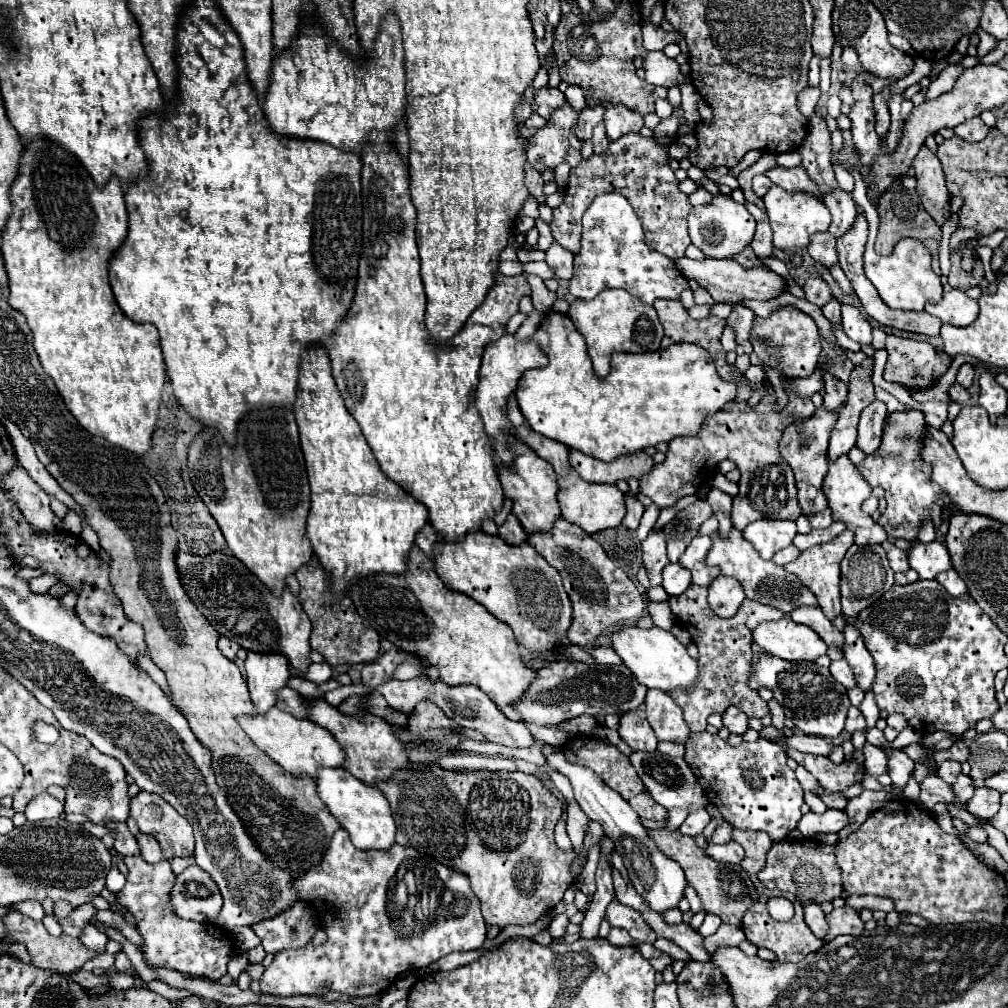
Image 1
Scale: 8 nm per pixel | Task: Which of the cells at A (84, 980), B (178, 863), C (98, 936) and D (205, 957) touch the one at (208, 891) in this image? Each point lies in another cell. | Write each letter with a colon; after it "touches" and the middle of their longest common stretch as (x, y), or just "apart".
A: apart
B: touches (185, 868)
C: apart
D: touches (178, 914)

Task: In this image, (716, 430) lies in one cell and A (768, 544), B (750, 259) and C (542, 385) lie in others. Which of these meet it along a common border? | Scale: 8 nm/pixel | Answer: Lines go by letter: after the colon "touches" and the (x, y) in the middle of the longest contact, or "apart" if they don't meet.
A: touches (769, 518)
B: apart
C: touches (702, 424)

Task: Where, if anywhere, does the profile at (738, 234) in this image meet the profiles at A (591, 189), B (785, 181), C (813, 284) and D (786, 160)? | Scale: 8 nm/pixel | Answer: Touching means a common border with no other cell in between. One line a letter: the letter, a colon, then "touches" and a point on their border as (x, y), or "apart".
A: touches (688, 225)
B: apart
C: apart
D: apart

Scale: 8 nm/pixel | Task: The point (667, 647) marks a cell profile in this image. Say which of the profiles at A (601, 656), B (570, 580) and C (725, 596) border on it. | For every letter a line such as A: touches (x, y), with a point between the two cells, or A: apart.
A: touches (616, 653)
B: touches (622, 627)
C: apart

